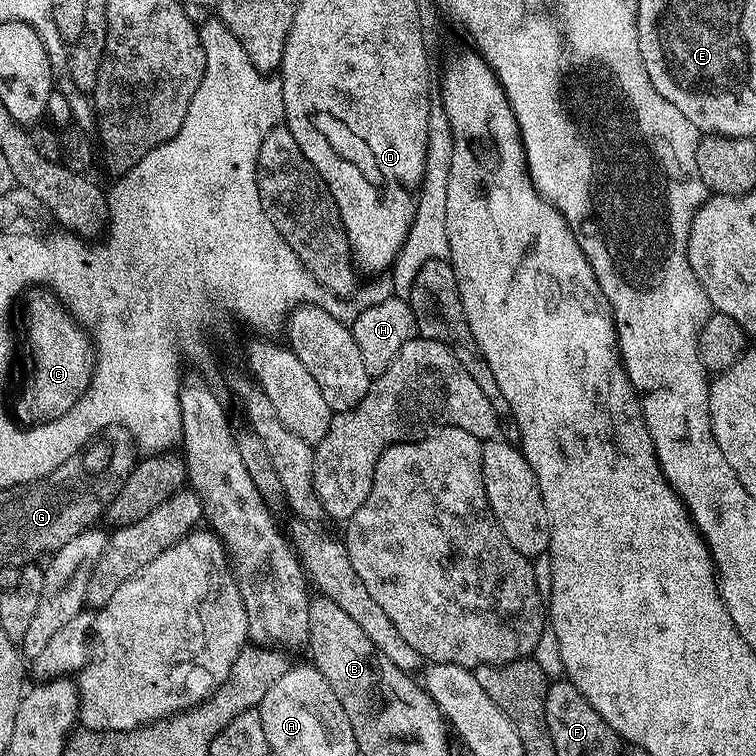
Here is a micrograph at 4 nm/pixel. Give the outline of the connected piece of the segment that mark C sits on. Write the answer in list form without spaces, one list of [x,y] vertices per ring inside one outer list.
[[[36,290],[28,298],[28,356],[32,359],[32,369],[20,388],[14,416],[20,422],[57,420],[75,406],[92,381],[96,366],[94,345],[51,291]]]

